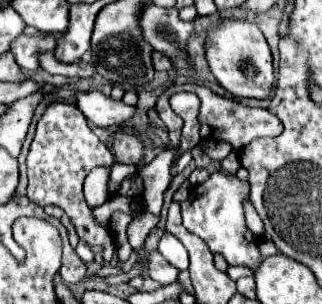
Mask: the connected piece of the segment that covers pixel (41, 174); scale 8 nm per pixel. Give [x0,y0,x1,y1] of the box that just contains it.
[27,102,115,264]

